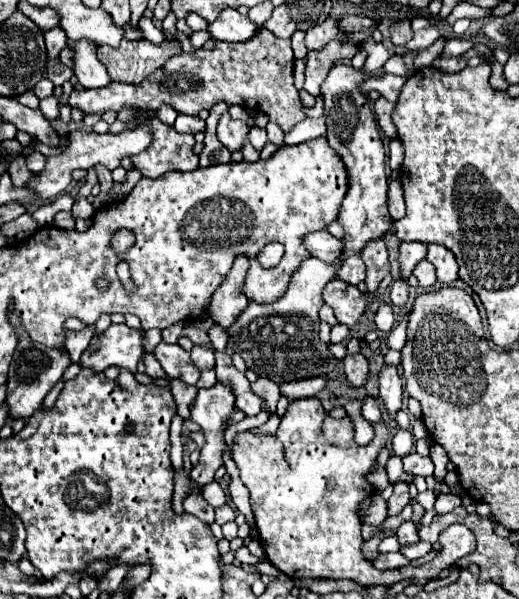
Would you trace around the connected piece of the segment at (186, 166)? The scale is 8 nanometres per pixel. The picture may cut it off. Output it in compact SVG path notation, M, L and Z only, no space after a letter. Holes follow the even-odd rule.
M120 109L118 111L118 121L122 121L126 125L126 129L136 129L140 125L152 125L152 145L148 149L144 149L144 153L138 153L136 157L130 157L134 167L142 173L142 177L160 177L166 171L194 171L198 169L198 155L192 151L194 149L194 135L182 135L176 133L176 129L172 125L166 125L158 119L156 111L150 109ZM144 115L146 119L142 123L138 123L138 117Z

